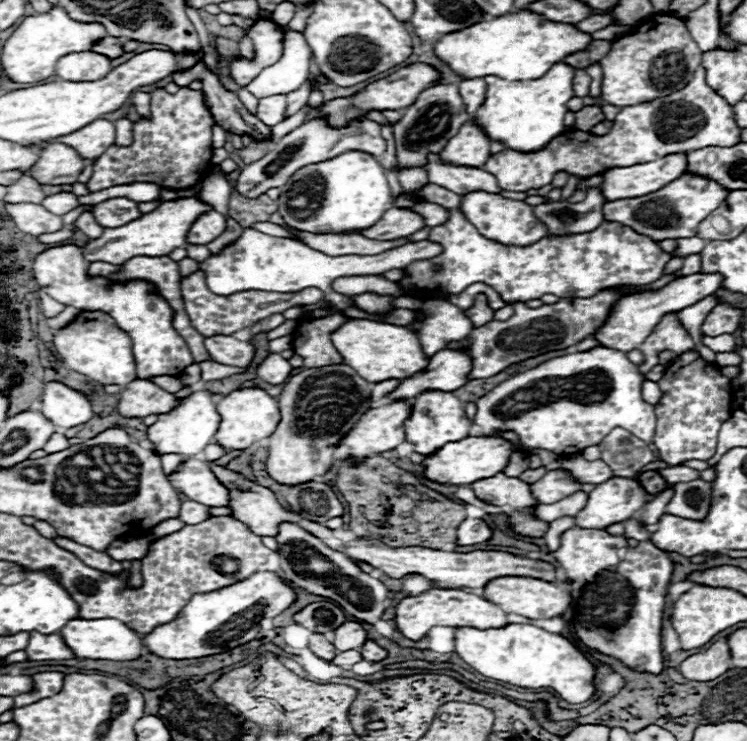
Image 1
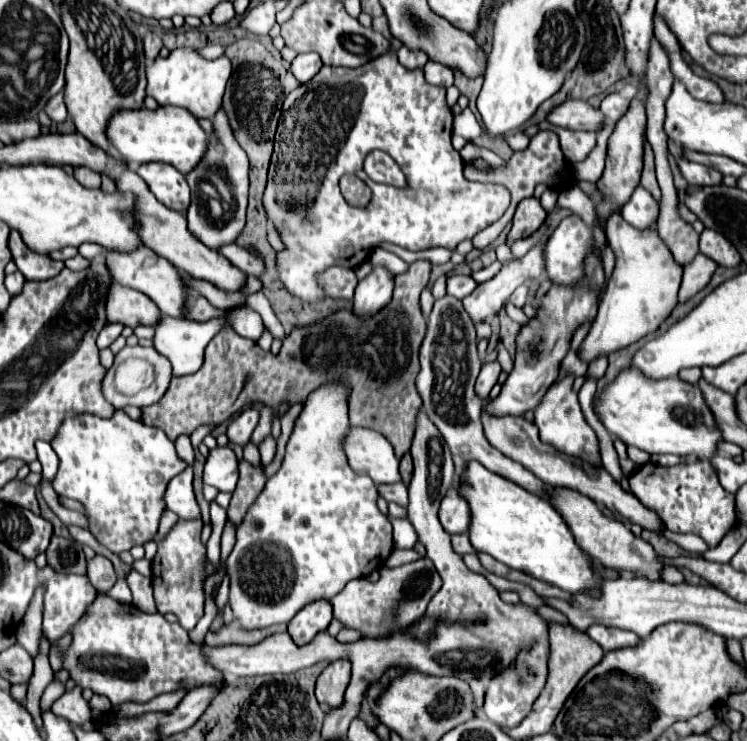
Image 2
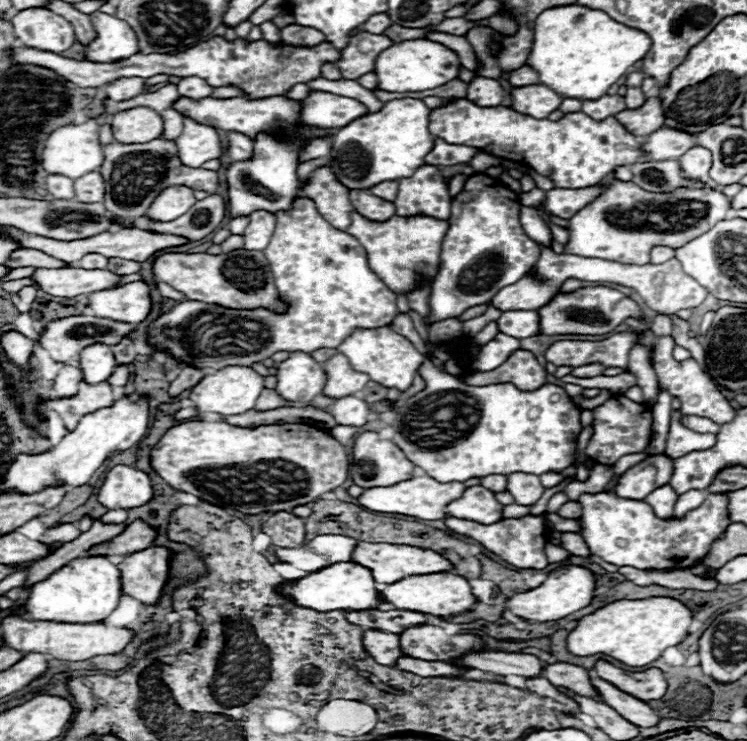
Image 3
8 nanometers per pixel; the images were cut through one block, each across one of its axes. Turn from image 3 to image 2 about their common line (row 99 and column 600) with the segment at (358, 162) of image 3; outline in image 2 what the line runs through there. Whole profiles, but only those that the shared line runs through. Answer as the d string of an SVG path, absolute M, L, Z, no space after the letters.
M622 370L604 390L596 410L610 434L618 436L626 446L636 446L648 454L712 460L722 442L718 422L712 416L704 394L698 386L680 378L650 380L638 370Z

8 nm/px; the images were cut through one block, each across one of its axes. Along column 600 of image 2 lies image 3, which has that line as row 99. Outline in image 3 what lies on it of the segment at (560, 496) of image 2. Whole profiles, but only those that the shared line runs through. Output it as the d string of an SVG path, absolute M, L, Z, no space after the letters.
M544 84L522 86L520 90L512 92L512 110L532 116L536 120L542 120L542 118L548 118L550 112L558 110L562 100L564 98L560 94L556 94Z

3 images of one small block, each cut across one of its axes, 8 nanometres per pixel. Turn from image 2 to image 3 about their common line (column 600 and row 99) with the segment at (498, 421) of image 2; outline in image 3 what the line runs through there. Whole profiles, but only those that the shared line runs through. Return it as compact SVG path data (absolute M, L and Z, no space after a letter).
M476 76L470 84L468 84L468 100L482 106L482 108L492 108L492 106L500 106L504 96L504 90L500 86L498 80L492 78L480 78Z

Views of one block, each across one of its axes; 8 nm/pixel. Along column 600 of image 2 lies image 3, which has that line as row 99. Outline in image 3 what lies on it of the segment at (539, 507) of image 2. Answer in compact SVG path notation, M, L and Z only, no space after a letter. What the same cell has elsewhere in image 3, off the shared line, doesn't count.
M572 4L546 10L536 18L532 54L526 64L540 74L540 84L550 86L560 96L592 100L604 96L630 66L648 54L650 46L652 40L642 30L624 26L602 10Z

